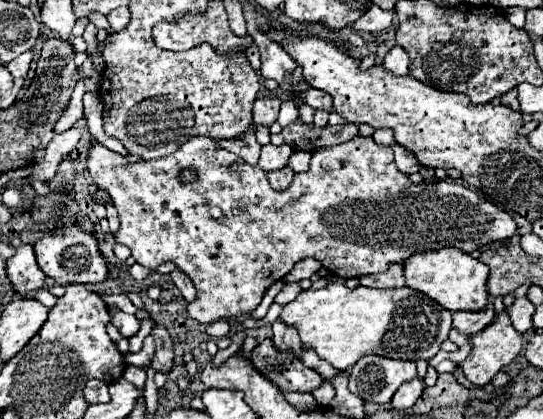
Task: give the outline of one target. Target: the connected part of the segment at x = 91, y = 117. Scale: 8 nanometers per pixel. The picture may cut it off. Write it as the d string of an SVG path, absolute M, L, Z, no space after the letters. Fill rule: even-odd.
M86 92L84 94L84 118L86 118L86 124L88 124L88 130L90 130L90 136L94 140L98 140L100 144L104 144L106 148L122 154L122 156L128 156L128 150L122 148L122 142L116 138L110 138L106 136L104 132L104 122L102 122L102 100L100 100L100 94L98 92Z

